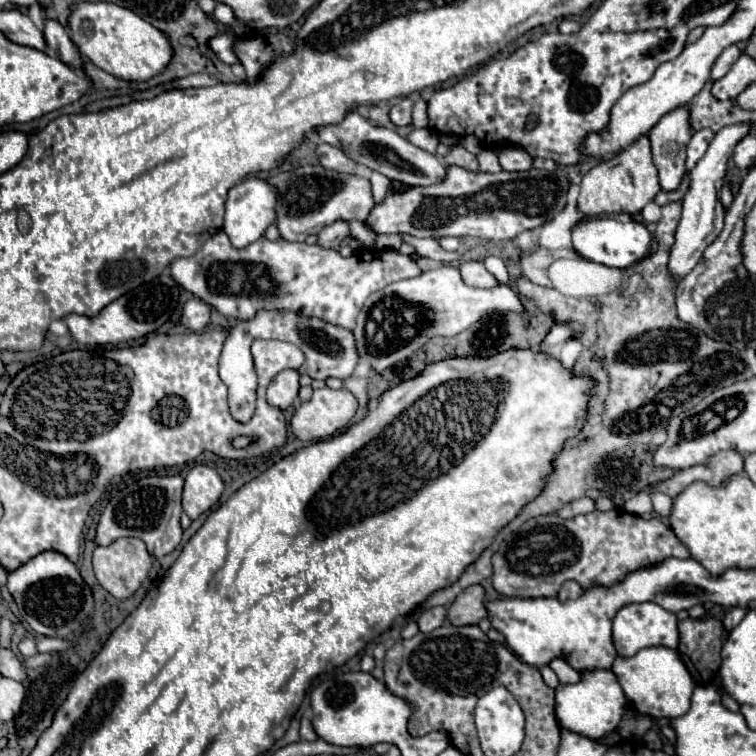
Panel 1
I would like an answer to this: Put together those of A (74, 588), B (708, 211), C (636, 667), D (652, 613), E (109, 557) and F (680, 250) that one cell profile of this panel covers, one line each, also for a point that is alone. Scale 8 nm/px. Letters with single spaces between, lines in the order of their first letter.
A
B F
C
D
E

